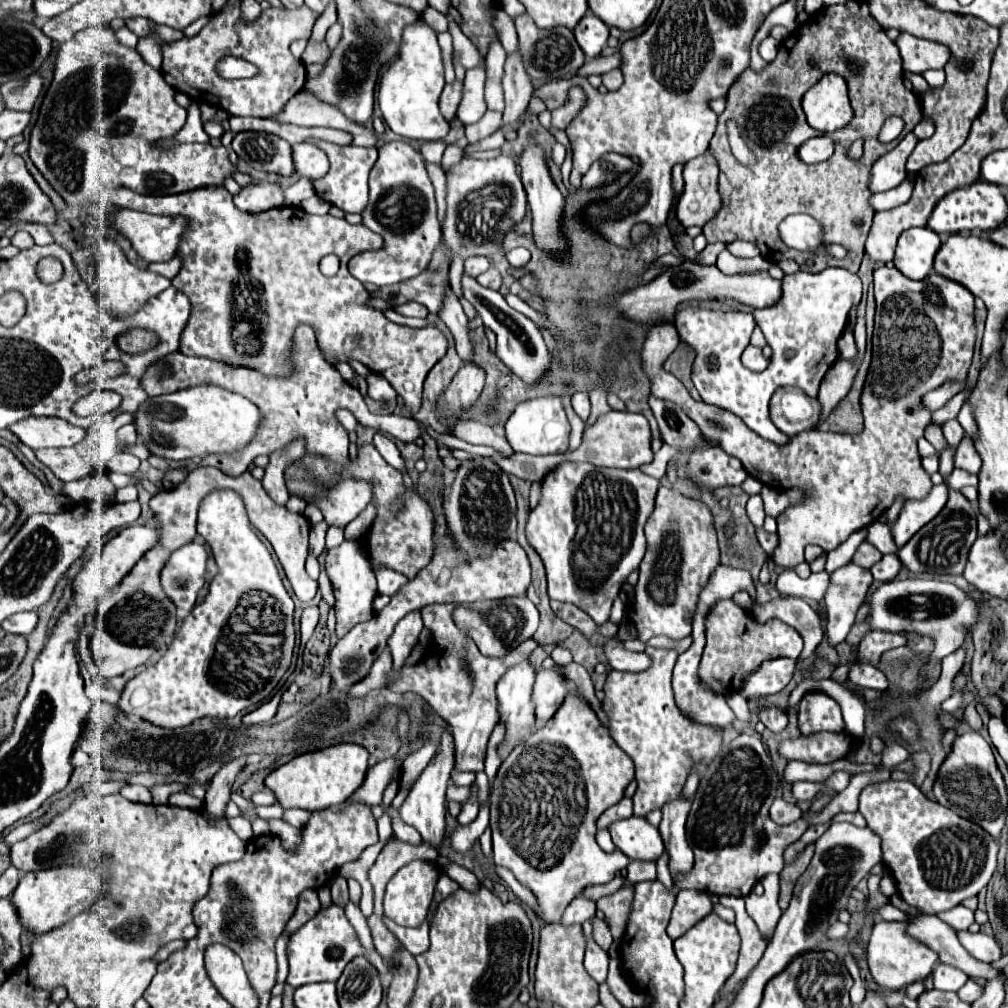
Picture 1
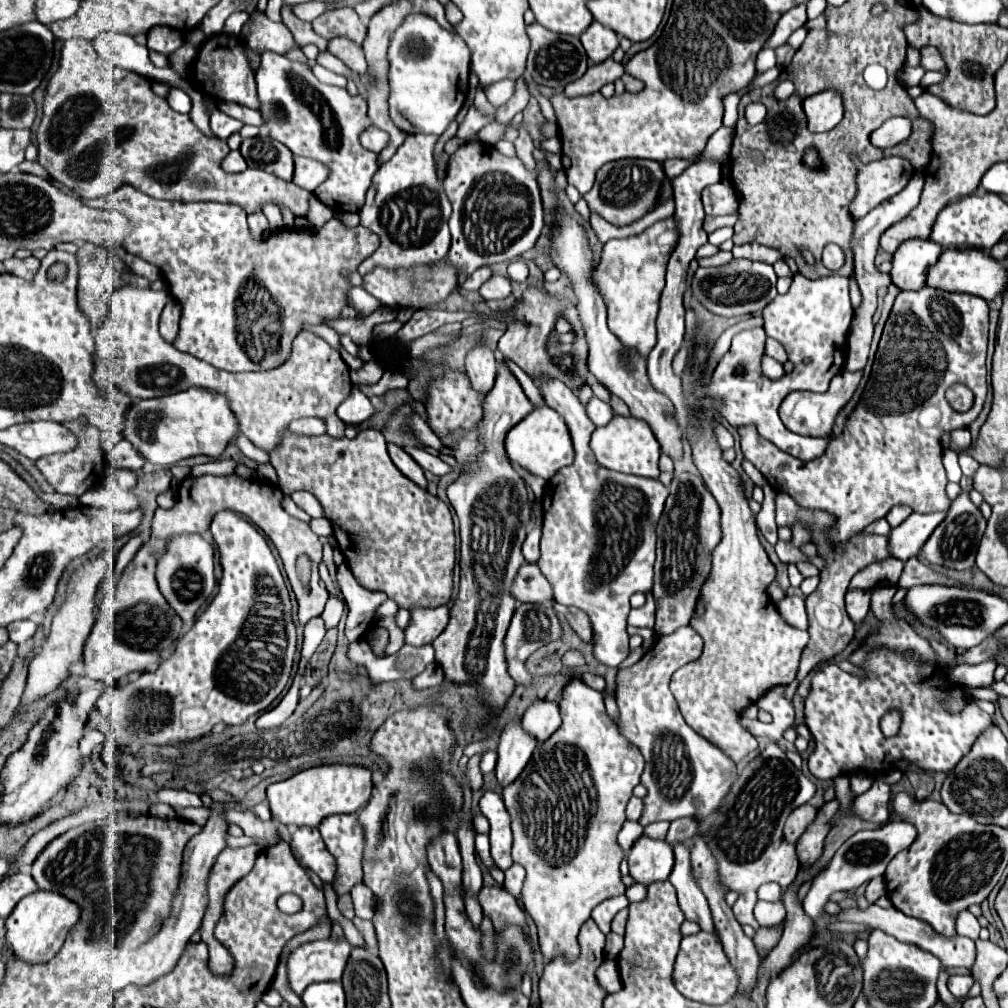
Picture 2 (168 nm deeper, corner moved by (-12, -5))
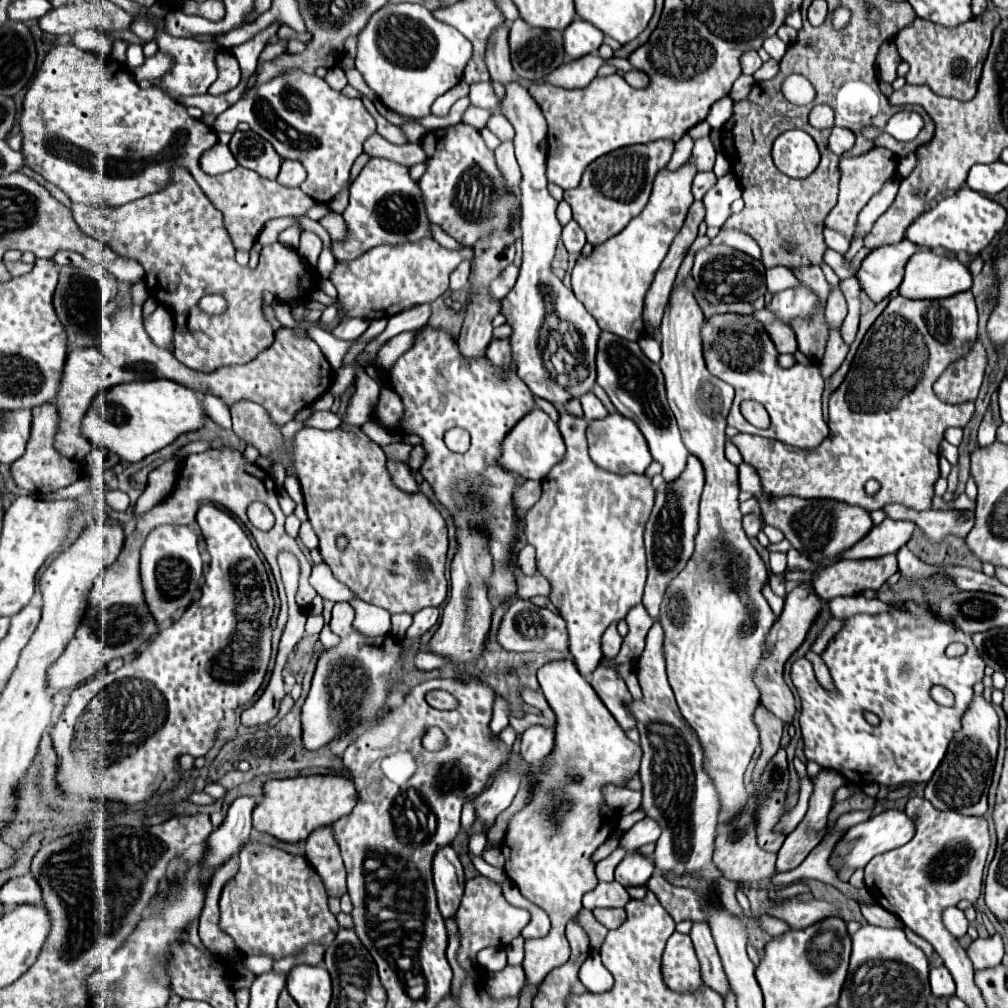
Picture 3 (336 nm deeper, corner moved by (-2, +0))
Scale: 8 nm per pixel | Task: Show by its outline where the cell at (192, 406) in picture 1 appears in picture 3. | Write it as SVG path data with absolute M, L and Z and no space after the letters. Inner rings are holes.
M170 379L162 381L132 381L130 385L116 385L114 389L104 389L94 397L90 403L90 409L86 411L86 417L82 419L82 437L86 437L94 447L102 447L106 451L116 453L122 461L142 461L146 455L170 445L178 435L186 431L200 429L204 425L204 409L202 401L196 395L196 391L178 385Z

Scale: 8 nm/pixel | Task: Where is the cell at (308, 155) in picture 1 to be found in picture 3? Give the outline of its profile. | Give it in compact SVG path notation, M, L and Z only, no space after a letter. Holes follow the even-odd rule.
M282 161L282 169L278 173L278 183L284 187L300 187L306 179L306 171L300 161Z

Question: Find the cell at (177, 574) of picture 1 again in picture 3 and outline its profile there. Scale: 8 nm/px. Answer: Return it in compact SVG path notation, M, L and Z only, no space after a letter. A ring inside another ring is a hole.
M162 525L162 527L156 527L146 537L146 543L140 553L142 553L140 581L142 581L146 605L158 621L158 629L162 629L162 627L168 627L176 611L186 609L198 593L198 585L202 577L202 557L198 551L198 535L190 525L186 527Z

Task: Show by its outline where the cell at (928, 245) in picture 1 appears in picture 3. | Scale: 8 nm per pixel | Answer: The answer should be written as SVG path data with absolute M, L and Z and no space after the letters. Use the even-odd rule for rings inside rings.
M908 239L874 249L860 265L856 279L862 285L862 291L874 301L880 303L892 291L898 289L904 275L904 265L910 255L916 253L916 245Z

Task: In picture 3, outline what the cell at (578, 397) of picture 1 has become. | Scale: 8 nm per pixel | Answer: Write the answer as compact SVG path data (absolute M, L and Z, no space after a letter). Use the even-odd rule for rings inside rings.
M586 393L580 397L580 403L582 403L582 409L584 409L584 415L586 419L594 421L594 419L602 419L608 415L606 407L600 403L600 399L594 395L594 393Z

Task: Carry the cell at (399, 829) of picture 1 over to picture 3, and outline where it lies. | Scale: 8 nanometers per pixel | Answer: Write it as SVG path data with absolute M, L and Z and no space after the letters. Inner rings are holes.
M506 965L498 973L488 973L486 989L492 997L516 997L524 987L524 969L522 965Z

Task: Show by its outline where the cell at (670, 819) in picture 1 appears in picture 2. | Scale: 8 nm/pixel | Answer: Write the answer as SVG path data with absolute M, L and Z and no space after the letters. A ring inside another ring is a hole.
M678 842L674 844L676 864L670 874L670 882L678 892L678 902L682 912L688 920L696 920L702 930L714 932L714 924L708 910L708 900L704 898L700 884L696 882L696 876L692 876L692 862L690 862L690 842Z

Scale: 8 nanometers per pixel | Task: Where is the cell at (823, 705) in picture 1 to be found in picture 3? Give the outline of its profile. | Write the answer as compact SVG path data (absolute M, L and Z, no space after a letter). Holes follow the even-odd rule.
M910 599L898 611L882 615L858 613L858 617L848 617L842 623L842 629L830 639L824 653L820 653L822 661L830 669L838 693L828 693L818 685L810 661L798 659L792 663L790 679L802 701L800 729L806 759L816 761L824 769L838 771L848 783L862 787L868 783L886 787L904 783L928 783L932 773L944 759L954 731L960 729L960 719L972 699L974 683L982 681L984 677L986 665L978 655L978 649L972 645L972 637L968 633L962 633L962 629L954 629L950 621L942 621L942 617L938 617L938 611L934 611L932 607L918 605ZM954 641L964 643L968 651L962 657L950 659L944 655L944 649ZM934 685L942 685L954 693L952 707L942 707L932 701L930 689ZM864 711L876 713L880 717L880 725L872 727L870 723L866 723L862 715Z

